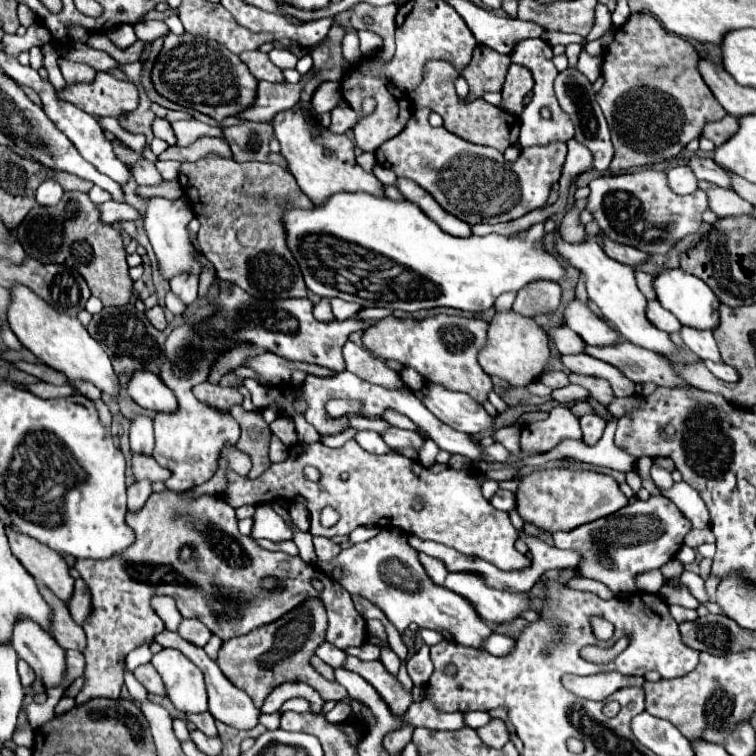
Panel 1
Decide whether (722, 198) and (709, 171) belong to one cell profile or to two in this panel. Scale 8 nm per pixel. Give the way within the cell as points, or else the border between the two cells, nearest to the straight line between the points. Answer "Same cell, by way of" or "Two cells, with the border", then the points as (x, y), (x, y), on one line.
Two cells, with the border (699, 180), (715, 183), (716, 185), (719, 185), (720, 187), (726, 189), (731, 188)

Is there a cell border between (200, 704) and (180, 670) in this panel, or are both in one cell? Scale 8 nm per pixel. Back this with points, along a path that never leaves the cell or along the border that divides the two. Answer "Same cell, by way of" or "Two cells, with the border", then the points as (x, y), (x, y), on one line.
Same cell, by way of (186, 687)

